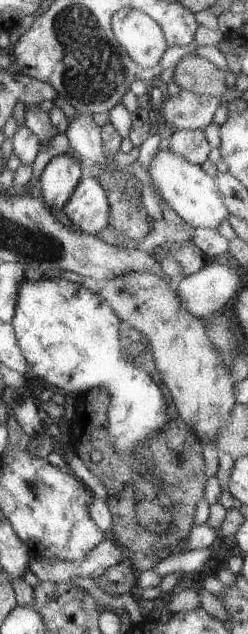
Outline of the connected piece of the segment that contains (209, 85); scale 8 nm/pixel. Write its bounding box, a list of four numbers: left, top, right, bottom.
[171,55,228,98]

